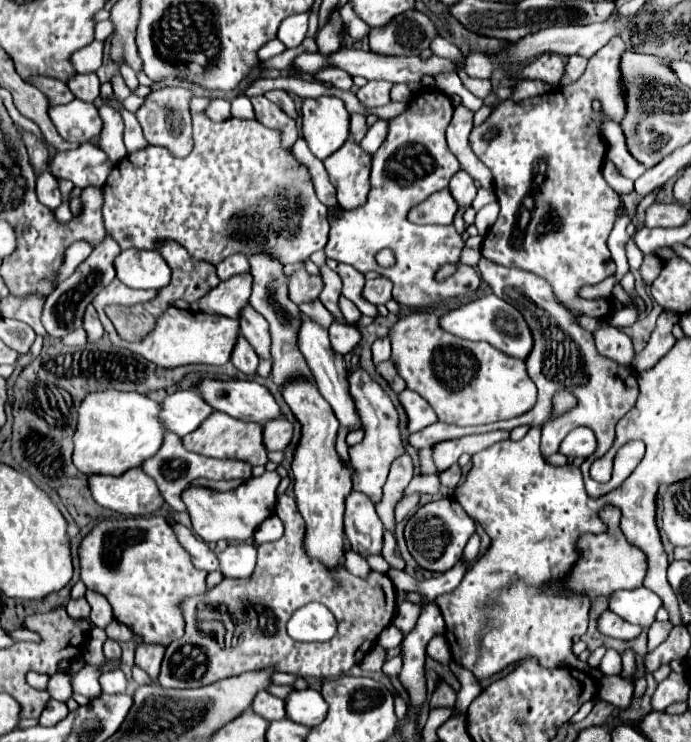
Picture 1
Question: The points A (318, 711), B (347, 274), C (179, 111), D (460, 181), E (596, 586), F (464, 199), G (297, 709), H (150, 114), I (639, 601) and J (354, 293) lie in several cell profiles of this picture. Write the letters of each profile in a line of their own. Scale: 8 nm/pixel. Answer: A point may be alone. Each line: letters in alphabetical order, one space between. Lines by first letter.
A G
B J
C H
D F
E
I

